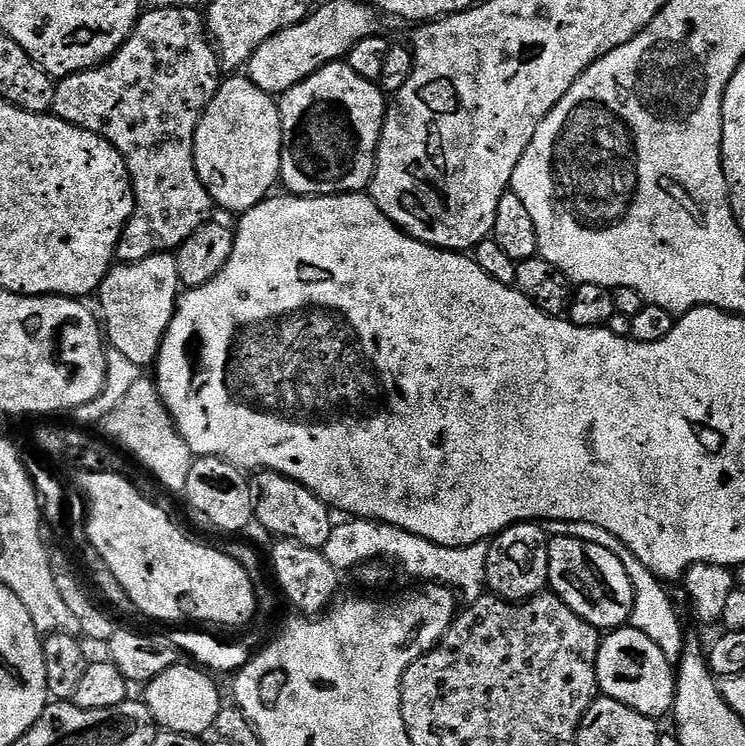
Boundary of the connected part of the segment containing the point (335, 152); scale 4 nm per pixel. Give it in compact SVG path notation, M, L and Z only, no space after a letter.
M329 62L323 68L319 68L314 74L310 74L302 82L298 82L290 90L286 90L279 97L280 121L282 122L282 154L280 155L280 179L281 185L285 184L287 191L294 196L338 196L341 194L360 194L371 185L372 175L376 169L376 151L380 145L380 135L386 115L386 96L380 91L379 83L375 79L367 80L360 72L355 72L348 64L335 64Z

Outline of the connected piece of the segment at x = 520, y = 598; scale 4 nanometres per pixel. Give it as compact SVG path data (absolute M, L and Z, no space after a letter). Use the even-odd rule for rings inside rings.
M536 522L511 524L488 544L487 591L502 600L523 602L545 591L548 584L548 541L550 537Z

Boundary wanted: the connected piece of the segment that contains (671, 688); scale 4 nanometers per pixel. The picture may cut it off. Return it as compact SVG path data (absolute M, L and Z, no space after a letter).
M625 626L612 631L600 641L598 658L596 659L596 683L599 691L605 696L614 698L614 702L622 702L622 706L630 706L630 710L638 710L638 714L649 716L659 721L676 707L676 674L673 661L662 654L655 642L650 642L642 630Z

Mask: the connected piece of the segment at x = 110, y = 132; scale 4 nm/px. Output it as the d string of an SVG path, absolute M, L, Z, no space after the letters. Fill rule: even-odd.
M149 7L136 22L136 28L132 31L132 37L129 38L123 46L120 47L110 57L105 60L98 68L87 68L84 72L76 72L72 76L63 77L56 84L56 93L52 103L52 112L60 120L65 120L68 124L75 124L78 128L85 128L87 132L95 132L97 136L103 136L117 148L122 154L122 158L128 167L128 173L132 179L132 193L136 199L136 211L132 213L131 223L140 227L140 237L136 240L137 253L152 254L157 250L167 246L175 250L179 248L194 230L198 230L202 225L209 223L213 219L214 205L206 186L198 178L196 169L196 127L200 121L201 114L206 110L206 106L214 98L214 94L220 88L222 83L222 65L220 57L217 56L215 47L208 35L208 26L203 15L199 16L196 8L157 8Z

